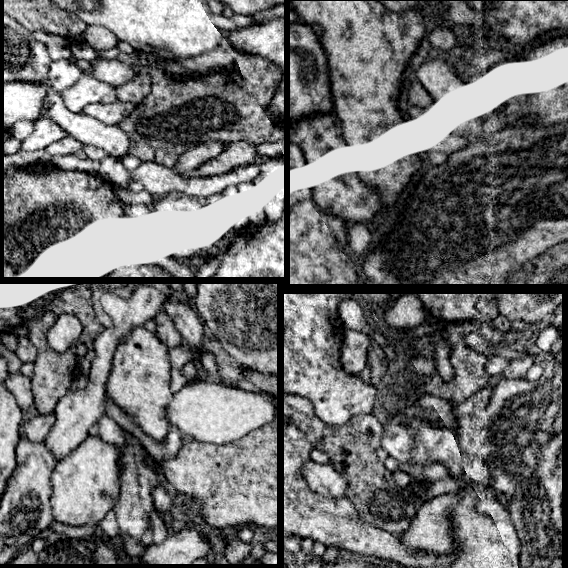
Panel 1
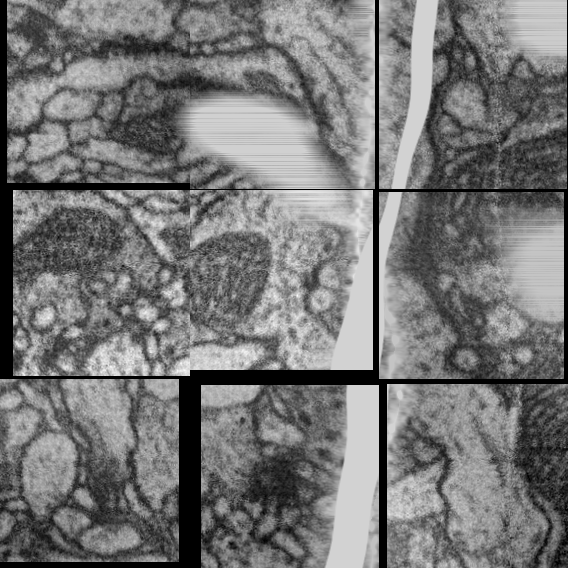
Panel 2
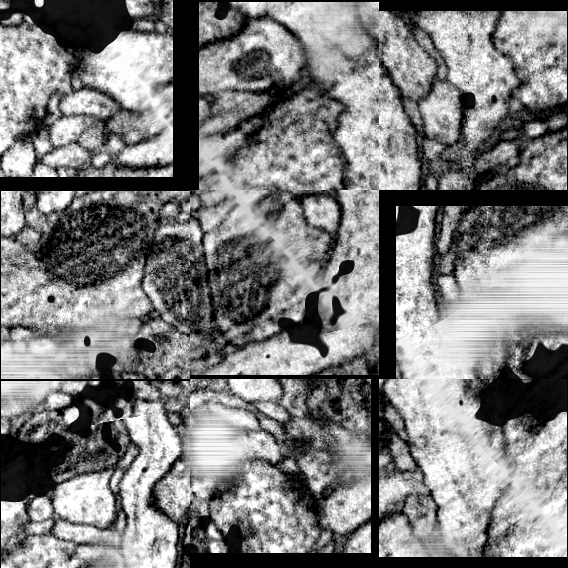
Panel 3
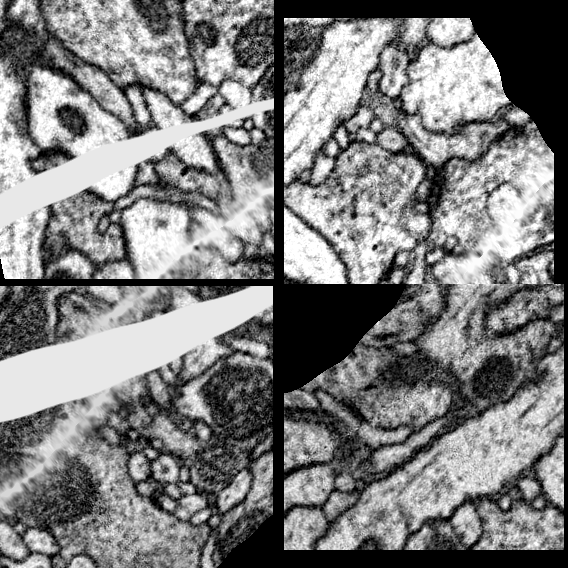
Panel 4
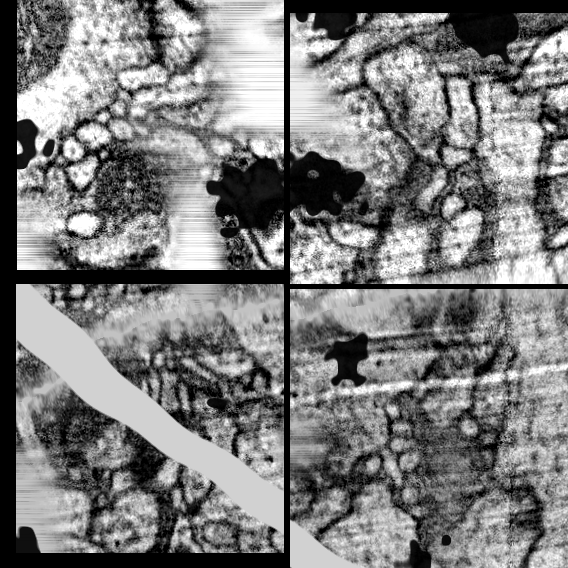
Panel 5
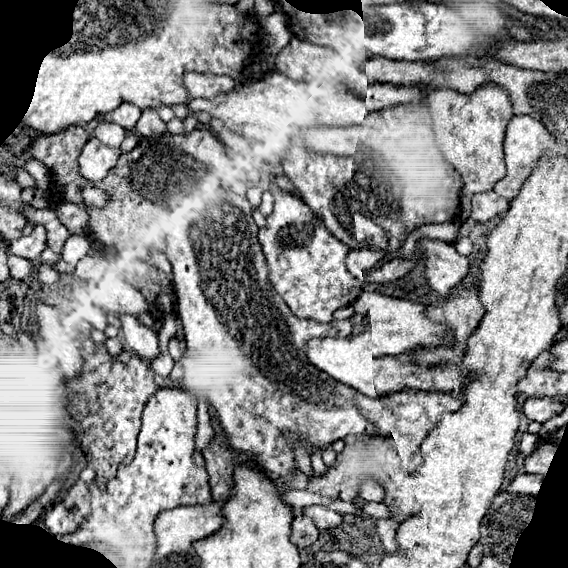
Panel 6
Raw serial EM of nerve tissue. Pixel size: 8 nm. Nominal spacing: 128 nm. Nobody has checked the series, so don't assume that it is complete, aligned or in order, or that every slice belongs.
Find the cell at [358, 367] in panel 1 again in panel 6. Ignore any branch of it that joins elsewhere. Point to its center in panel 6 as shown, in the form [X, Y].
[263, 382]

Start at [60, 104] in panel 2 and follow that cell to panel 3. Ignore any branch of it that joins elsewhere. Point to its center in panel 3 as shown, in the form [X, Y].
[86, 101]

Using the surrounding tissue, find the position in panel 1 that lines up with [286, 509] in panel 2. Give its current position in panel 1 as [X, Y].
[307, 541]

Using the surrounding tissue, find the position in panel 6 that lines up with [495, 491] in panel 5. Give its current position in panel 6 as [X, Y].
[388, 566]

